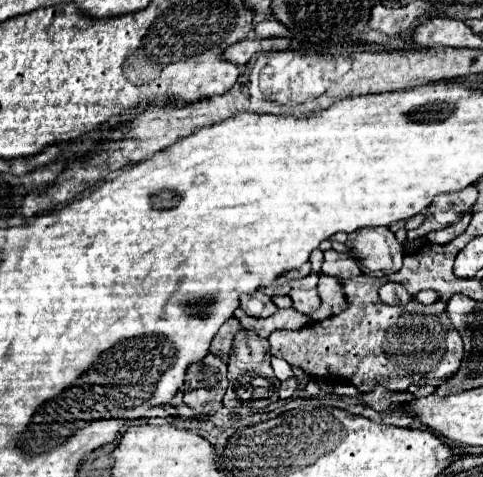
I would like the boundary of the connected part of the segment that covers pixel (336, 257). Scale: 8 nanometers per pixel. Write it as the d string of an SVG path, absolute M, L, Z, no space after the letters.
M334 249L324 251L322 271L338 279L348 279L361 274L358 263L348 253L336 253Z

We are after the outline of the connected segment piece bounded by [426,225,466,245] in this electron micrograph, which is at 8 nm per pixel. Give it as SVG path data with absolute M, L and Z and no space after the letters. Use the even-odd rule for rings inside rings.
M452 225L452 227L446 227L446 229L442 229L442 231L434 231L434 233L428 233L426 237L428 237L428 241L432 241L432 243L440 243L440 245L444 245L444 243L448 243L448 241L452 241L456 235L460 235L462 231L466 229L466 225L462 227L458 227L458 225Z

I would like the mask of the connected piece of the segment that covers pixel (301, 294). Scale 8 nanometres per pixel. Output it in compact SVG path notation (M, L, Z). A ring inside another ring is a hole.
M292 289L290 297L294 301L294 309L300 311L300 313L310 313L310 311L314 311L314 309L320 307L320 297L318 297L318 293L314 289L312 291Z

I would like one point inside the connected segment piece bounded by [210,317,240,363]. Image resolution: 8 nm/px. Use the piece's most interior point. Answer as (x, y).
(222, 345)

